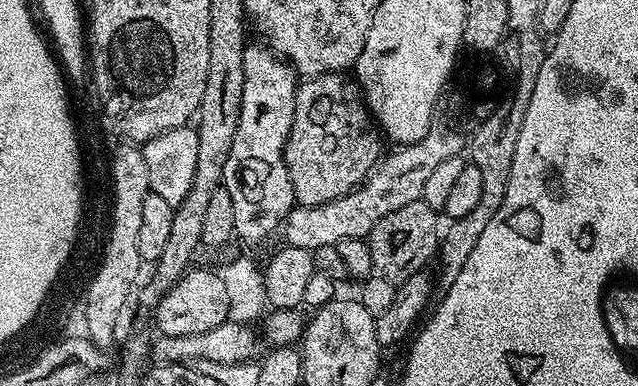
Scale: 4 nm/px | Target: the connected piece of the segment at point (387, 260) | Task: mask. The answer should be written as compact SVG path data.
M420 199L380 219L377 227L373 227L373 231L365 238L369 255L373 255L375 273L398 283L409 279L409 275L422 272L438 252L441 224L437 217L438 212Z

